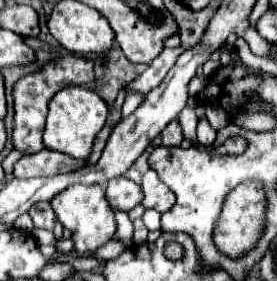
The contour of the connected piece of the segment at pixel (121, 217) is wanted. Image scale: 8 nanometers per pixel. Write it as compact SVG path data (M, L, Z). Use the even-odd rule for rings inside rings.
M115 211L115 221L117 221L117 229L115 229L115 235L113 239L125 243L125 245L131 245L131 237L133 237L133 223L129 221L127 213L123 211Z

